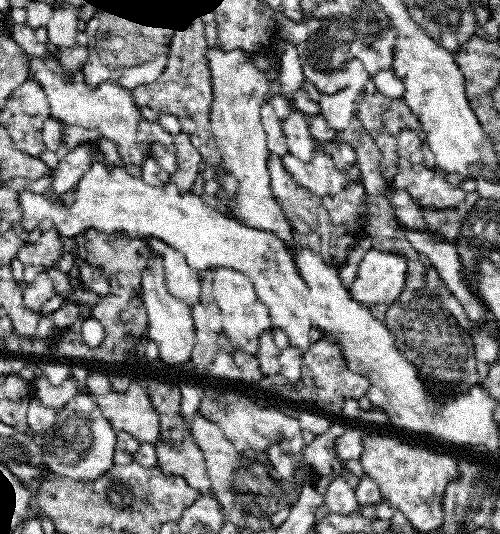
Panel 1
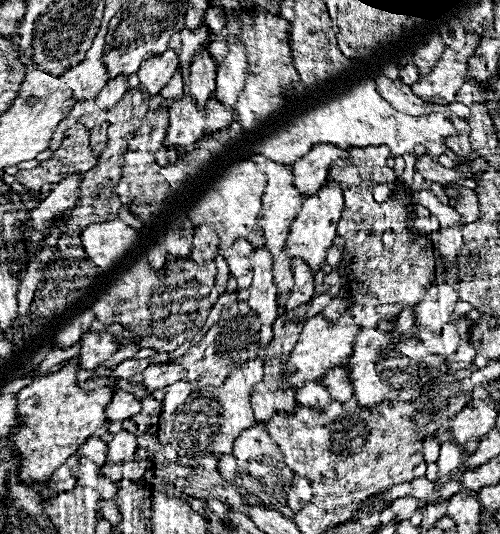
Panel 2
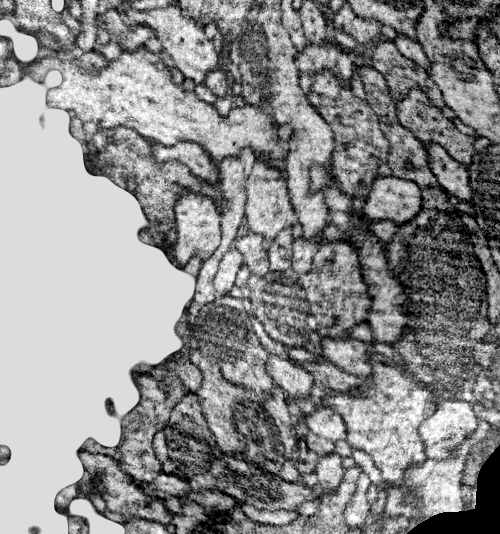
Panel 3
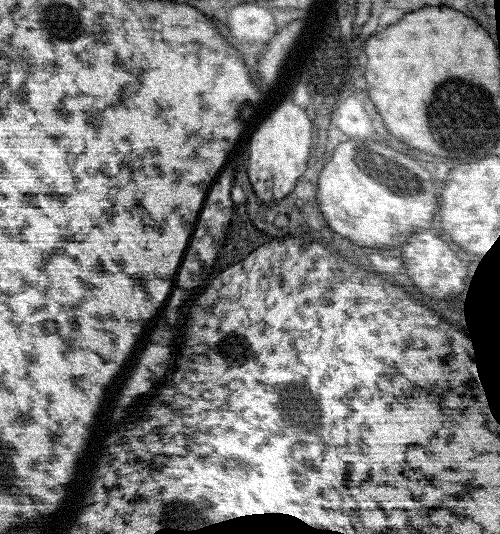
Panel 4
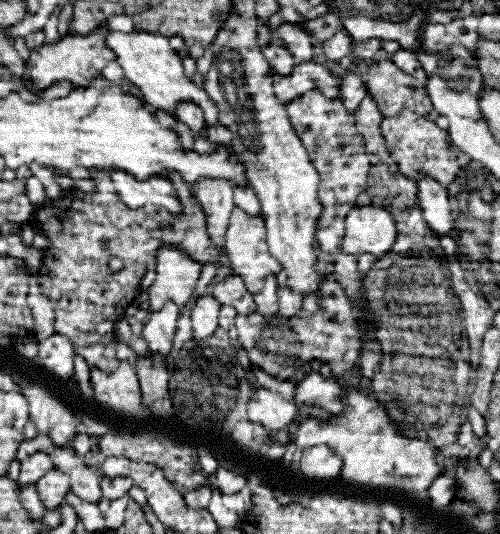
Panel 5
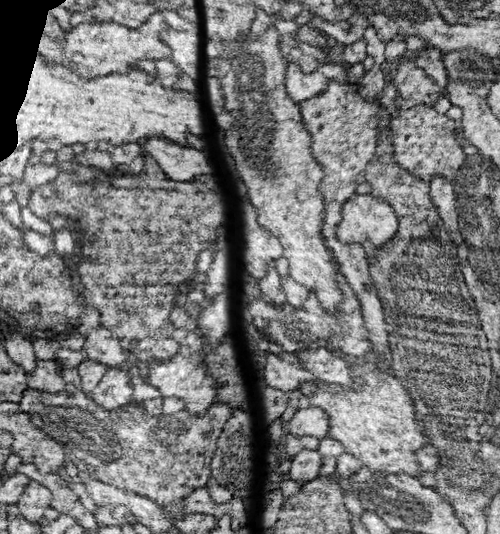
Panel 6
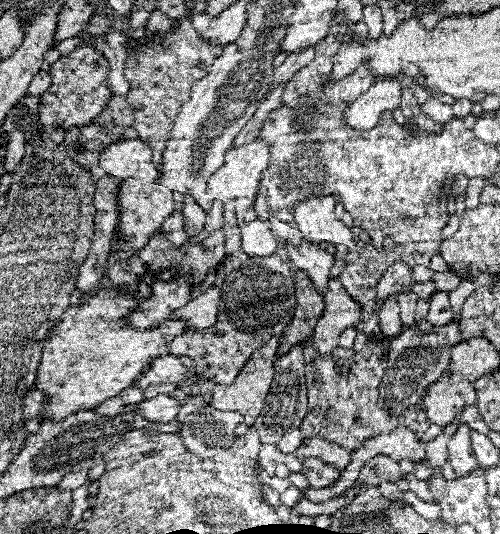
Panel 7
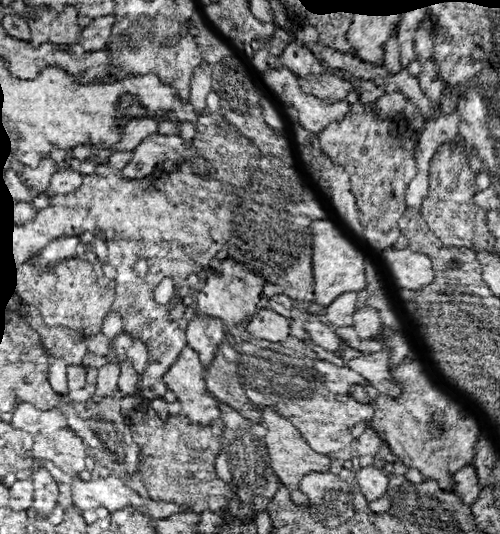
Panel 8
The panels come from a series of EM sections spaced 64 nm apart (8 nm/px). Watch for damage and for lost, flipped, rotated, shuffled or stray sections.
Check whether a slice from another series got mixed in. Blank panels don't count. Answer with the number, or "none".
4

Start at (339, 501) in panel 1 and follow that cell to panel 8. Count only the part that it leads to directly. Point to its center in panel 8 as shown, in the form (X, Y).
(373, 483)

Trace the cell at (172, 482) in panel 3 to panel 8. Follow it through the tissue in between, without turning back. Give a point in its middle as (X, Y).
(181, 527)

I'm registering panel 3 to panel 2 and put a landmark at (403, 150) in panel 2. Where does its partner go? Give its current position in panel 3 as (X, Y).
(96, 124)

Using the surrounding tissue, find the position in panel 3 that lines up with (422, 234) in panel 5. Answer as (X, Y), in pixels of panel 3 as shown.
(446, 203)

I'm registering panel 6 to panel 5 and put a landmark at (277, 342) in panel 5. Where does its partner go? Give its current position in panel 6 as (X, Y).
(291, 328)

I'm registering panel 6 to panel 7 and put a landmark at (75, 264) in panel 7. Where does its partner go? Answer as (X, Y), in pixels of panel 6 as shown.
(395, 342)

